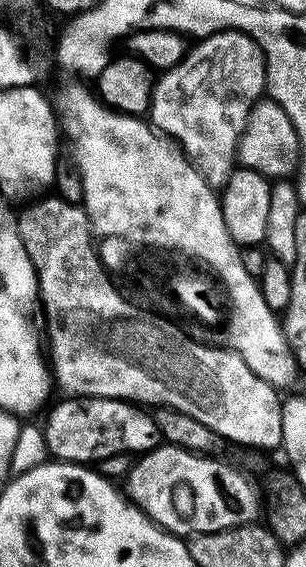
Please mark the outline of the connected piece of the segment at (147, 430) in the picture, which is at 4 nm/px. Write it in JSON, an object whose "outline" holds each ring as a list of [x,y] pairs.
{"outline":[[[65,397],[42,422],[49,455],[58,462],[97,464],[116,453],[146,454],[161,445],[158,424],[151,413],[122,399]]]}

